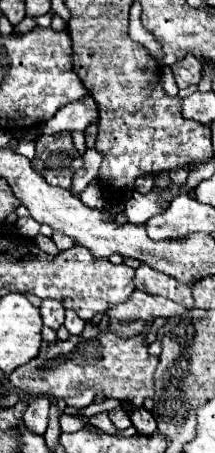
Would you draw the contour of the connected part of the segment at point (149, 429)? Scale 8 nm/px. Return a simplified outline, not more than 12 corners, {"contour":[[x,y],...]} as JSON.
{"contour":[[147,409],[129,411],[133,427],[139,435],[153,435],[157,423]]}

